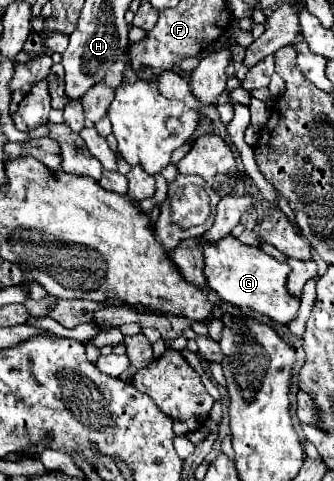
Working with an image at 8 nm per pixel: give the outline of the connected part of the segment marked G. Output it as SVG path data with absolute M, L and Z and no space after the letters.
M231 235L221 239L219 243L201 241L201 249L205 257L207 285L217 291L225 303L231 303L239 309L251 309L259 315L267 315L279 325L289 325L297 317L299 299L287 289L287 275L291 271L287 263L279 263L257 247L247 247Z

